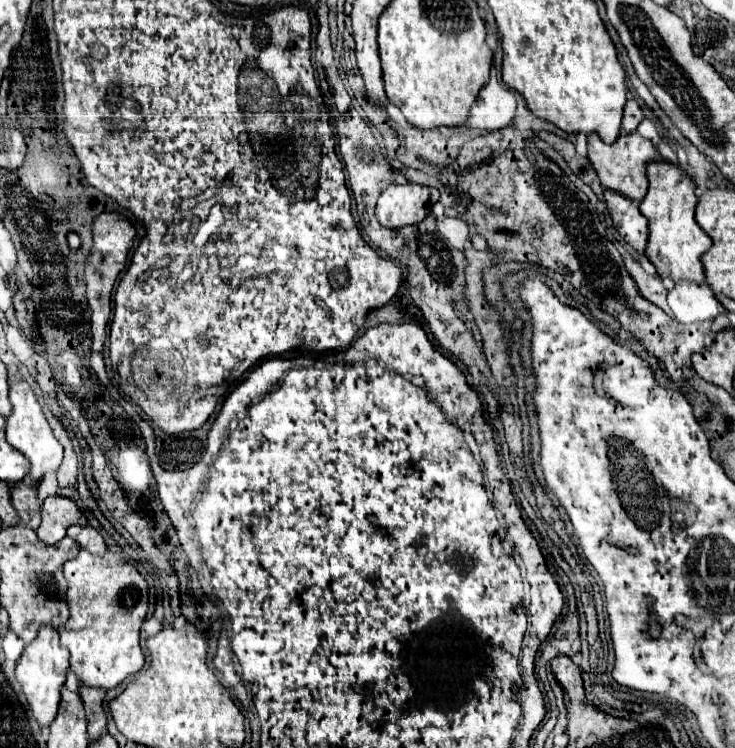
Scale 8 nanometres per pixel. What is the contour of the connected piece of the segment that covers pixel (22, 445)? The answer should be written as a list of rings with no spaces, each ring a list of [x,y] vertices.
[[[21,380],[17,384],[13,384],[9,388],[9,400],[13,404],[13,410],[11,410],[11,416],[7,418],[7,428],[5,428],[5,434],[7,434],[7,442],[17,448],[19,452],[23,452],[29,462],[31,462],[31,476],[41,480],[41,476],[45,472],[55,472],[63,460],[63,446],[59,444],[59,440],[53,436],[53,430],[35,398],[35,392],[31,390],[31,386]]]

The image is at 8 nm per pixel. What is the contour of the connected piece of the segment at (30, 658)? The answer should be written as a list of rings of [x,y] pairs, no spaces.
[[[51,624],[39,626],[37,638],[29,642],[23,650],[23,654],[17,660],[17,680],[21,684],[23,694],[29,700],[31,712],[35,720],[41,726],[47,726],[53,722],[61,698],[61,686],[65,684],[65,674],[69,670],[69,652],[59,644],[59,632]]]

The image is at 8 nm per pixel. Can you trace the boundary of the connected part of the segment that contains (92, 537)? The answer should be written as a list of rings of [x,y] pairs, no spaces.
[[[83,526],[79,536],[77,536],[77,542],[79,542],[81,548],[89,550],[91,554],[103,554],[107,550],[101,534],[93,526]]]

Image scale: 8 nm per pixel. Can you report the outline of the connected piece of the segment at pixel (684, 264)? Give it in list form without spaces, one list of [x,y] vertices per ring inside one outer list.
[[[651,160],[647,164],[649,190],[639,204],[641,214],[649,220],[647,258],[657,266],[657,272],[669,280],[689,280],[703,284],[705,274],[699,256],[711,248],[711,238],[695,222],[695,182],[669,160]]]

